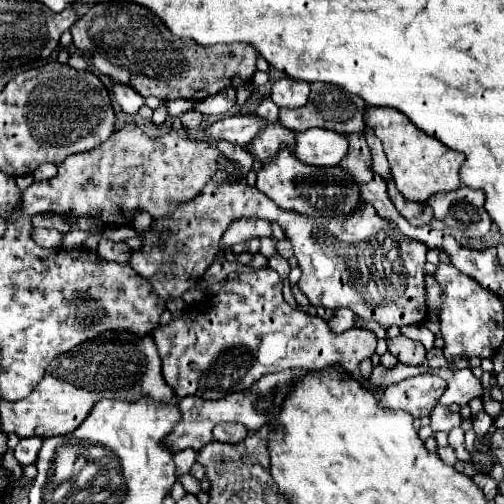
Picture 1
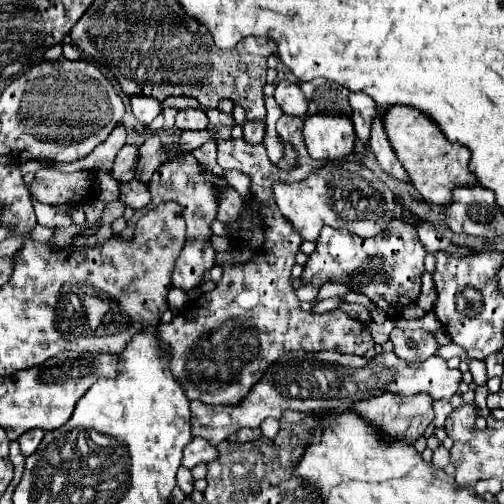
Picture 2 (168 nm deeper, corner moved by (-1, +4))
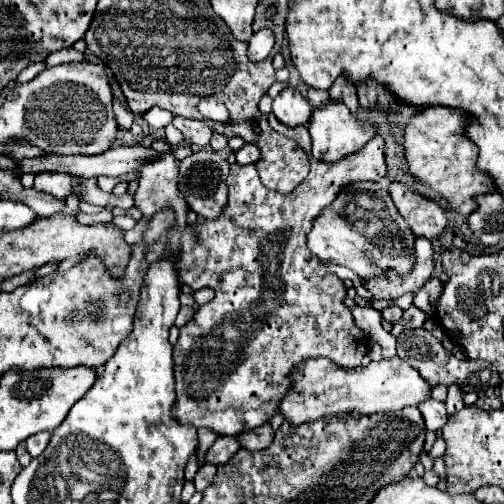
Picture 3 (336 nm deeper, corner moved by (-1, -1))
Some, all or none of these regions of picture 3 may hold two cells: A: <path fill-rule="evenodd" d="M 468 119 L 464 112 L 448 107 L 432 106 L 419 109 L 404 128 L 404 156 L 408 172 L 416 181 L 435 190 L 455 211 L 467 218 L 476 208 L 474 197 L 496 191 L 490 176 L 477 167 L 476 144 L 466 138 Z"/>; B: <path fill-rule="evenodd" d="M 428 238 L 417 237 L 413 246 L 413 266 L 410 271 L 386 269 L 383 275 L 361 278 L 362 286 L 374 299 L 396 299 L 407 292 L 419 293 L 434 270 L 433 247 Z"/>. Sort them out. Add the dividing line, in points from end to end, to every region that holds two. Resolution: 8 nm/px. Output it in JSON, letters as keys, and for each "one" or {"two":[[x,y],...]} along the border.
{"A":"one","B":"one"}

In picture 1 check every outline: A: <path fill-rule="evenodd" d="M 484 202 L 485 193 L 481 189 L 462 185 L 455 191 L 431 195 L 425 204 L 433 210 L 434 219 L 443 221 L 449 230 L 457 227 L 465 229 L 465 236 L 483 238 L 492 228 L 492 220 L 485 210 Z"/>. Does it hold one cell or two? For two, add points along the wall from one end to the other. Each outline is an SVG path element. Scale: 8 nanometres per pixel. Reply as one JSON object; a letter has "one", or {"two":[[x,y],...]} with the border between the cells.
{"A":"one"}

